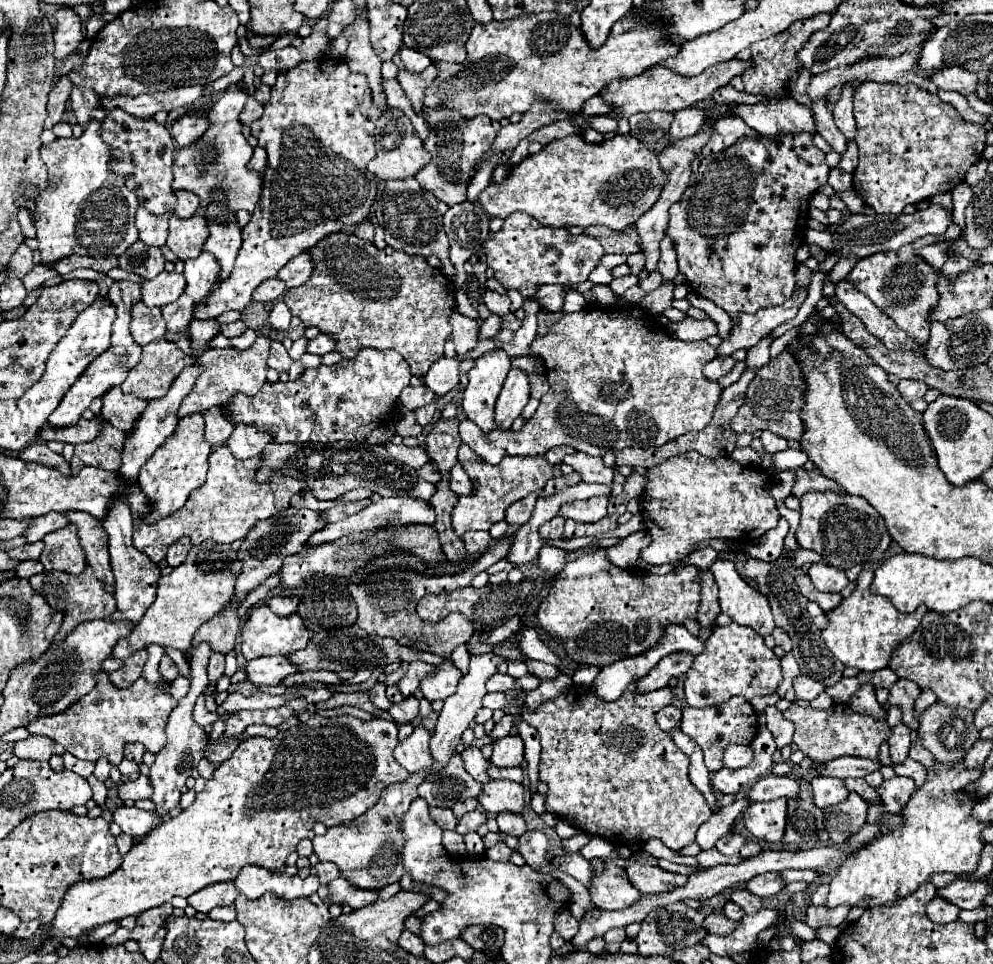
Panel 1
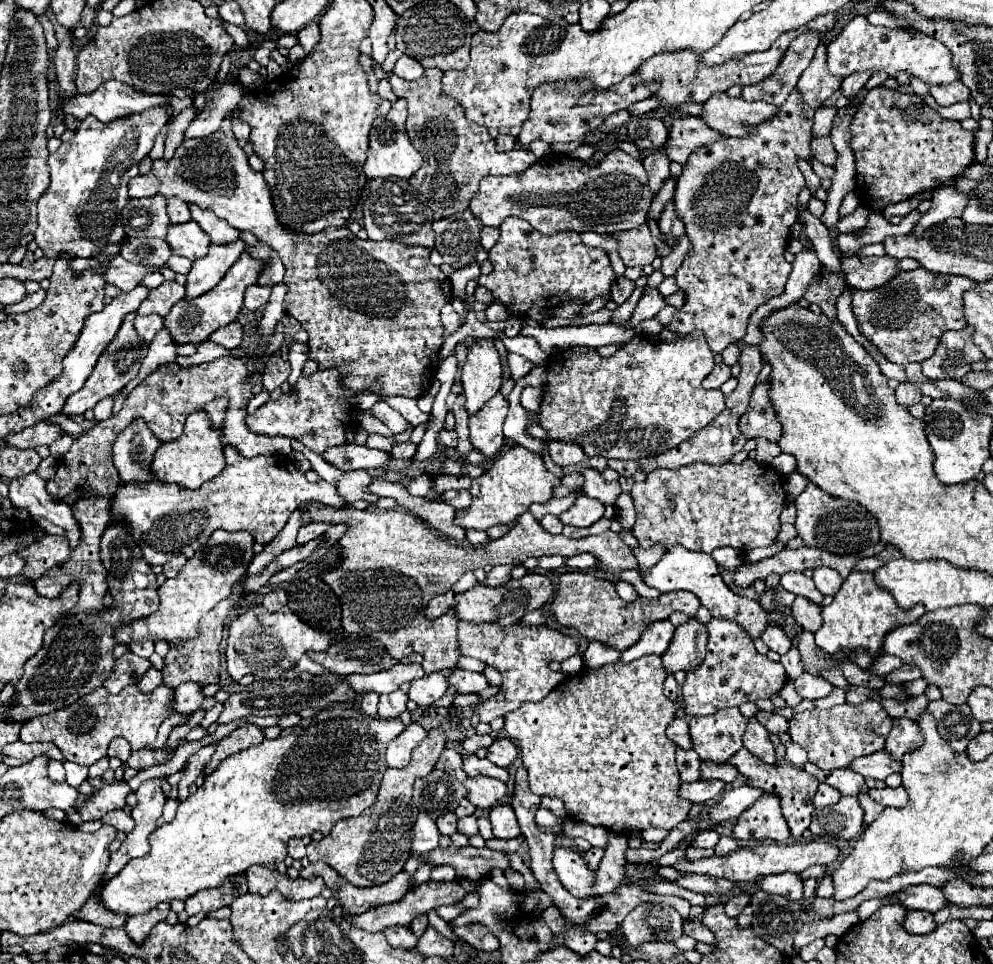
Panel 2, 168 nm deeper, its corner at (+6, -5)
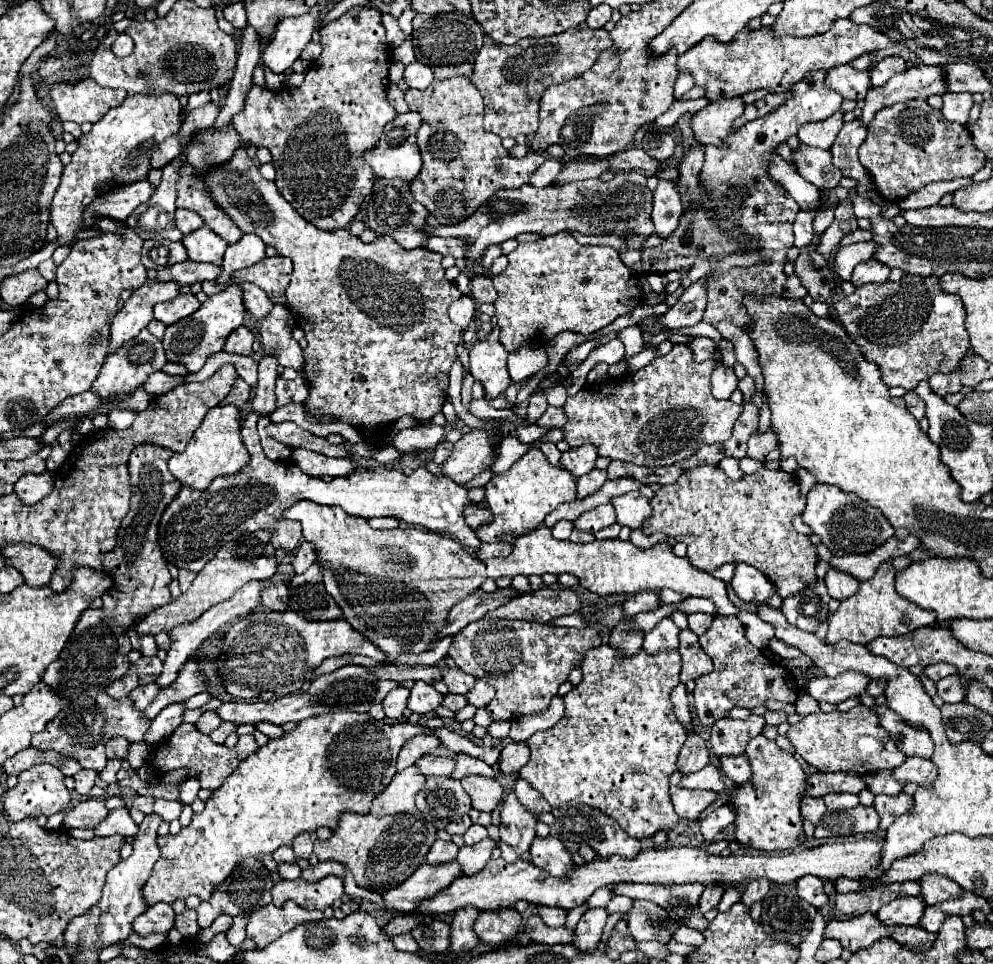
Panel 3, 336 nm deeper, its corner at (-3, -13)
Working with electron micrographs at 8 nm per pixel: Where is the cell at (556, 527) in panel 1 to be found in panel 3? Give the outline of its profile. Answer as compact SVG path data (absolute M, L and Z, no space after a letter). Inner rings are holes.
M560 520L560 522L552 528L552 534L554 534L554 538L558 538L558 540L568 540L570 534L572 534L572 530L574 530L574 524L572 524L572 522Z

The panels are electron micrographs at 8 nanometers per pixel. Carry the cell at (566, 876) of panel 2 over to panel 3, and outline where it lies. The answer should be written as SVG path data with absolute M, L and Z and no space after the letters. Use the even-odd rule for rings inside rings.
M554 836L534 838L530 846L530 856L532 856L532 864L544 868L544 872L552 876L568 876L568 870L576 866L572 862L570 852Z

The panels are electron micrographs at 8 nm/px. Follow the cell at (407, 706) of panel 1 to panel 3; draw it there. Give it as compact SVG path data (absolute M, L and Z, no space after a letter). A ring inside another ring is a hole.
M398 686L394 690L388 692L388 696L384 698L384 712L388 718L394 718L394 720L400 720L402 718L402 712L406 710L406 702L408 702L408 688L404 686Z

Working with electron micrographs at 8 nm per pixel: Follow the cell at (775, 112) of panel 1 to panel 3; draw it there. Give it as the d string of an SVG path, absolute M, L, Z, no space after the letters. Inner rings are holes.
M724 98L708 104L692 118L692 130L700 144L720 146L724 138L732 132L732 122L744 112L742 98Z

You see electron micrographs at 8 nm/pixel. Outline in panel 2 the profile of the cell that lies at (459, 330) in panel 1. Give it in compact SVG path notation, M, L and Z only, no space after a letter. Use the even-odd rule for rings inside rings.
M447 302L443 308L441 308L441 320L443 320L443 326L447 330L447 334L453 334L459 330L459 314L453 310L451 302Z

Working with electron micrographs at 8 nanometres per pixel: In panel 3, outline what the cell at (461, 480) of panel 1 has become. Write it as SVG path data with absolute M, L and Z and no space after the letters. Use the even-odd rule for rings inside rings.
M468 504L468 508L464 508L464 518L466 518L466 524L476 530L480 524L486 524L492 520L492 514L488 508L484 506L478 506L478 504Z

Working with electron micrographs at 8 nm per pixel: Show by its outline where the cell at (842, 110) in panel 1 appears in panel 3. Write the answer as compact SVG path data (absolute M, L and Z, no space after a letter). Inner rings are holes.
M892 56L892 58L884 58L880 60L872 72L870 72L870 80L872 80L872 86L882 86L886 84L894 74L902 74L906 70L906 62L898 56Z

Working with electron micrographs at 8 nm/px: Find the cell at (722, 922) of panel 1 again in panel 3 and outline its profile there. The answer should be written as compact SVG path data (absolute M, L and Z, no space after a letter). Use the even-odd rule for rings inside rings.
M680 926L674 934L674 940L676 942L682 942L682 944L688 944L688 946L698 946L698 944L704 944L704 936L702 932L696 932L688 926Z

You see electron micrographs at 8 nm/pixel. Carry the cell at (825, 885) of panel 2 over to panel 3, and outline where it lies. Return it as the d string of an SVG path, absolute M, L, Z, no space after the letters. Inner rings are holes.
M840 878L838 882L834 882L836 892L854 892L860 888L860 882L854 878Z

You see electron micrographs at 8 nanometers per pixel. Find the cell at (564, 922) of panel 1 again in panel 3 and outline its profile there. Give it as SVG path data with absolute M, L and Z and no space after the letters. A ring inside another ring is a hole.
M540 906L538 908L538 914L540 918L552 926L552 928L558 928L558 926L564 926L566 924L566 910L560 910L560 908L548 908L548 906Z

